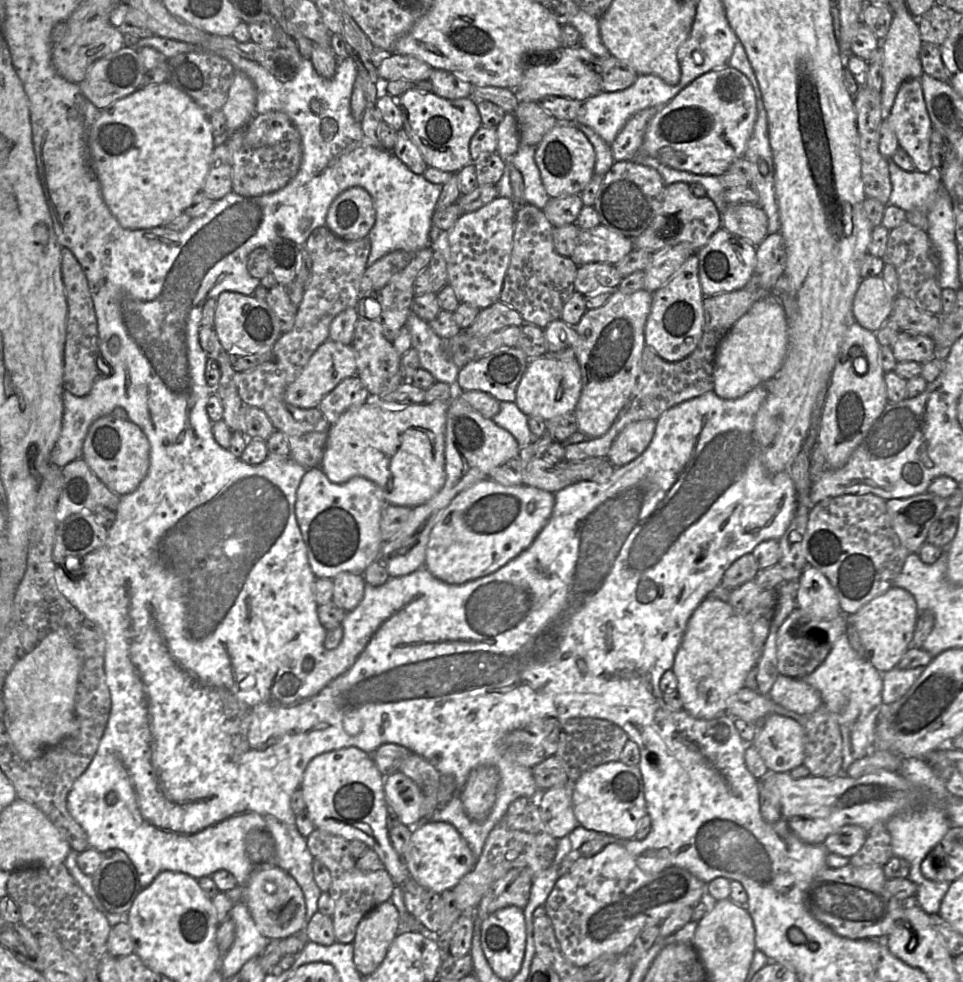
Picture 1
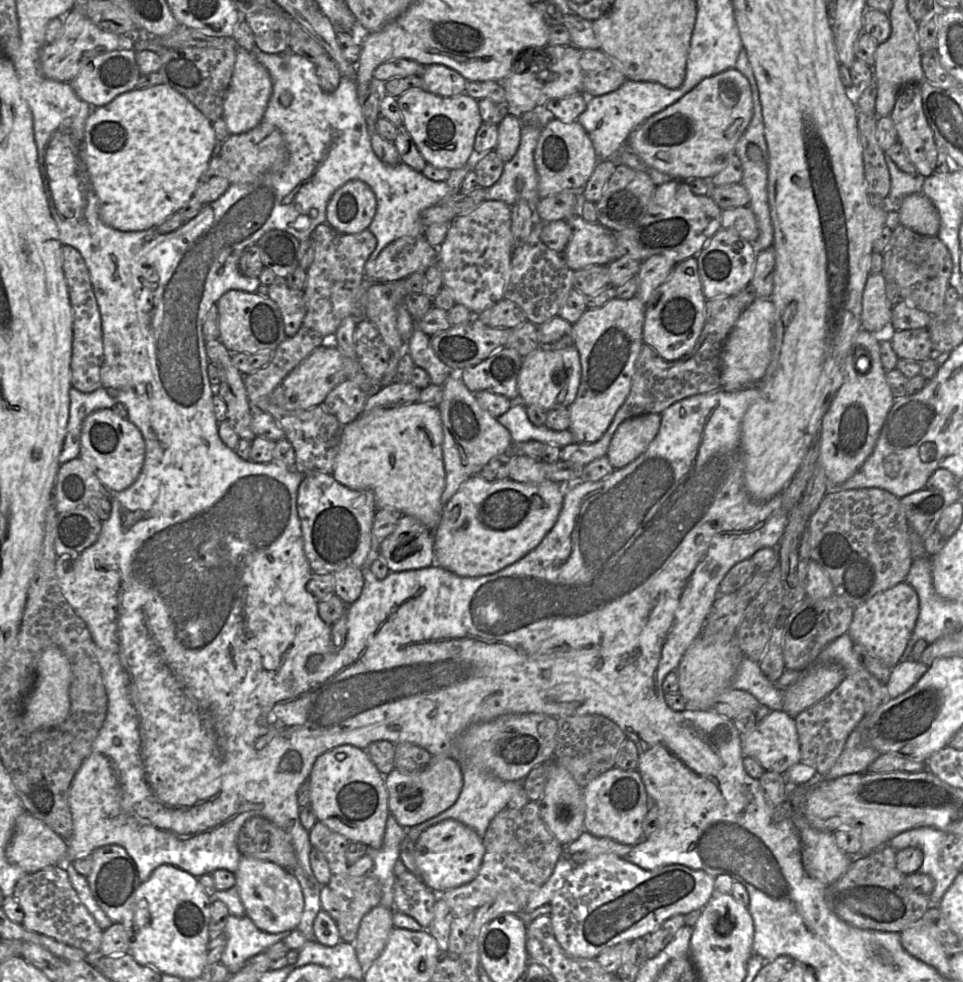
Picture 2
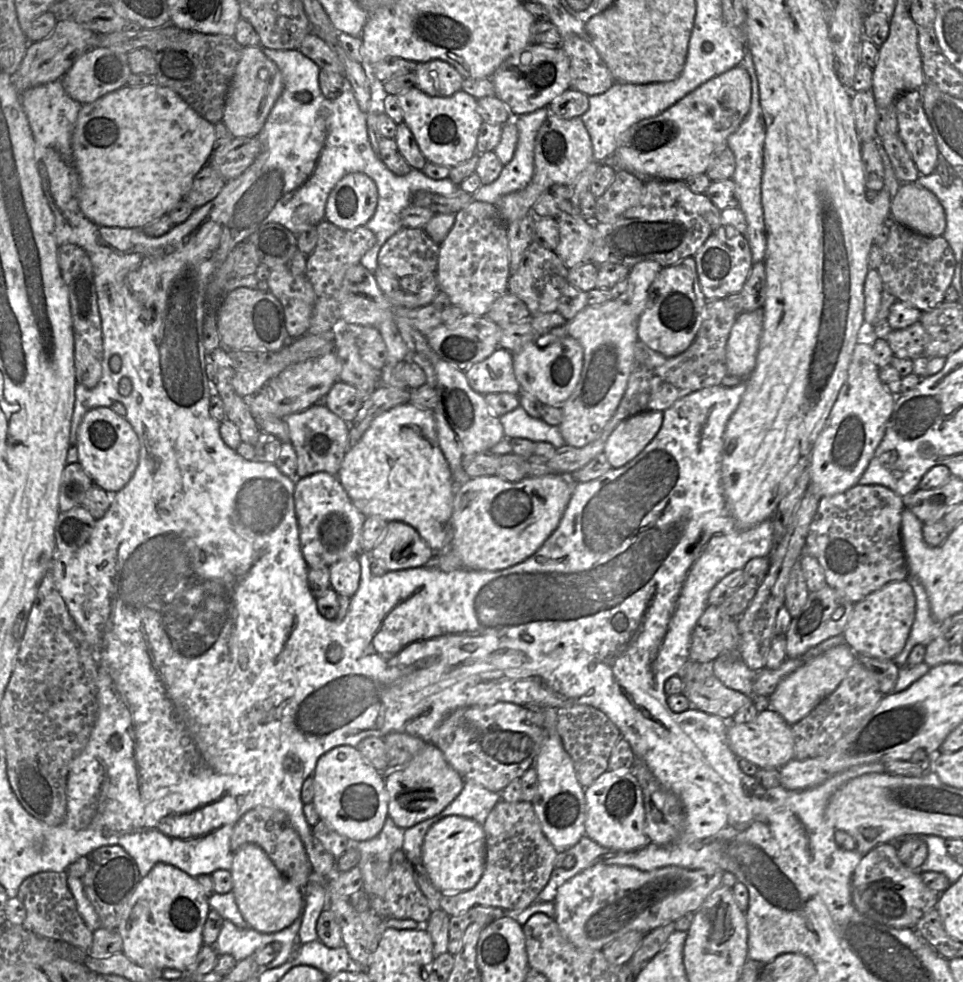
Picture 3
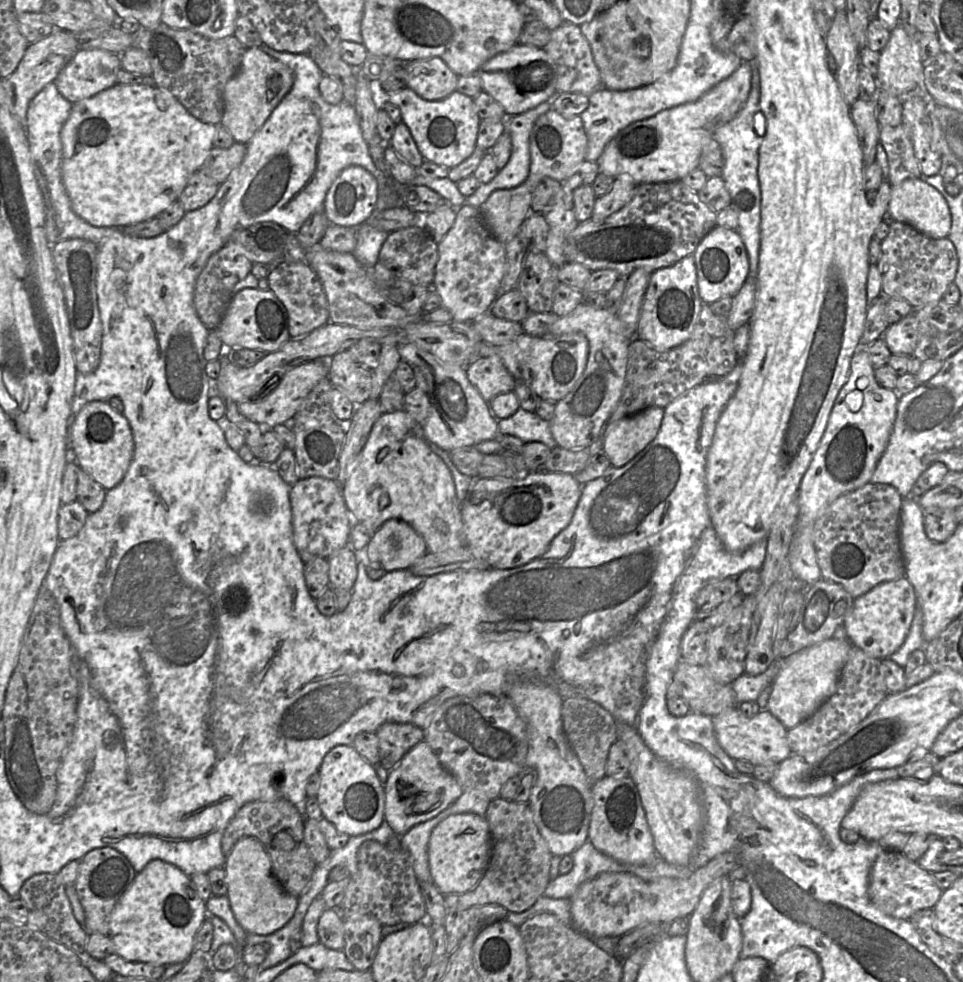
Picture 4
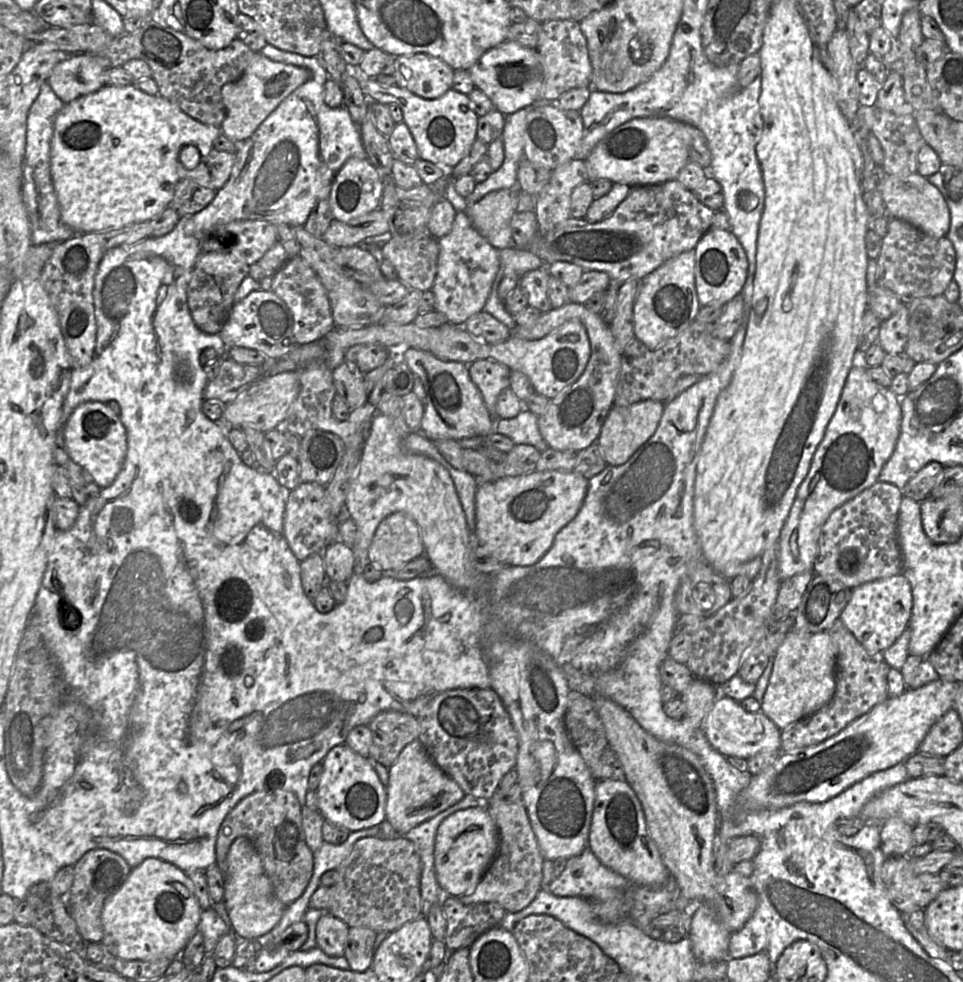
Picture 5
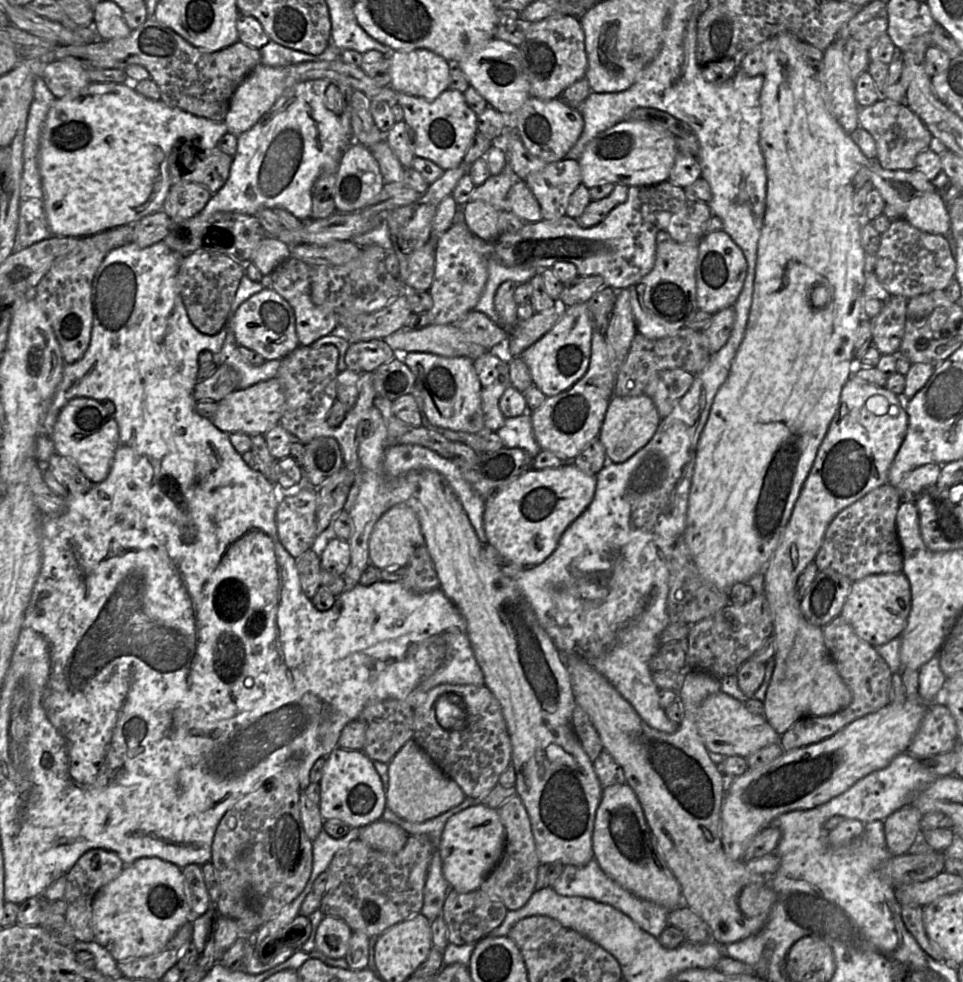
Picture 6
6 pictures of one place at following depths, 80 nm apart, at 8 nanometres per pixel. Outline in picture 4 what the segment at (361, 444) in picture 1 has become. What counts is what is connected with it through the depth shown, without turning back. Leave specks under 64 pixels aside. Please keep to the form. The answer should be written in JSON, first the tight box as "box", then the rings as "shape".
{"box":[342,410,467,553],"shape":[[[405,410],[383,413],[374,423],[365,446],[354,462],[354,468],[342,484],[342,495],[353,521],[373,531],[389,519],[399,519],[421,535],[426,542],[427,552],[442,553],[467,547],[461,504],[457,499],[453,476],[442,458],[431,450],[423,436],[422,425]]]}

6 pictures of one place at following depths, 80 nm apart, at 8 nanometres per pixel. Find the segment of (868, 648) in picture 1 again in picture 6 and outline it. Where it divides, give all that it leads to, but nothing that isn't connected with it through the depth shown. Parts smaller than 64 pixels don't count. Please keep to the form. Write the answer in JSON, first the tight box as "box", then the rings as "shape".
{"box":[840,572,911,646],"shape":[[[901,572],[871,574],[852,582],[840,615],[872,646],[886,644],[904,630],[911,609],[910,583]]]}

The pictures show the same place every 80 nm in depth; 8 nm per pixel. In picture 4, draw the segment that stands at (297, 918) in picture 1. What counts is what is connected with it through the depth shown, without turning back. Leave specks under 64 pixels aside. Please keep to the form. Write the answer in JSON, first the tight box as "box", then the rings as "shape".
{"box":[225,837,298,935],"shape":[[[242,837],[225,857],[227,897],[237,923],[247,934],[269,935],[282,928],[294,915],[298,897],[286,892],[278,882],[260,841],[254,837]]]}

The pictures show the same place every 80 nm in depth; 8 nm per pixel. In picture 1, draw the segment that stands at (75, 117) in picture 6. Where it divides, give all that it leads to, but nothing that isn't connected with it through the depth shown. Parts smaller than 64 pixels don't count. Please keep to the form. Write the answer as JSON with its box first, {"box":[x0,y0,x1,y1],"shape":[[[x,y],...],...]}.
{"box":[90,82,215,230],"shape":[[[164,82],[139,88],[100,110],[90,134],[91,163],[106,205],[129,230],[166,227],[203,190],[215,149],[209,116],[186,93]]]}

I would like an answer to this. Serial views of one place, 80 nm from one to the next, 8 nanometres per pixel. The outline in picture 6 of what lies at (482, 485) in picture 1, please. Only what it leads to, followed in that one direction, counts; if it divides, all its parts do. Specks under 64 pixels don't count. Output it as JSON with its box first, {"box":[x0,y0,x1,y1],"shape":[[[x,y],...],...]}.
{"box":[483,462,596,567],"shape":[[[565,462],[556,468],[530,469],[486,500],[483,527],[487,541],[512,562],[534,567],[556,549],[563,532],[592,502],[595,489],[596,476],[584,473],[573,462]]]}

